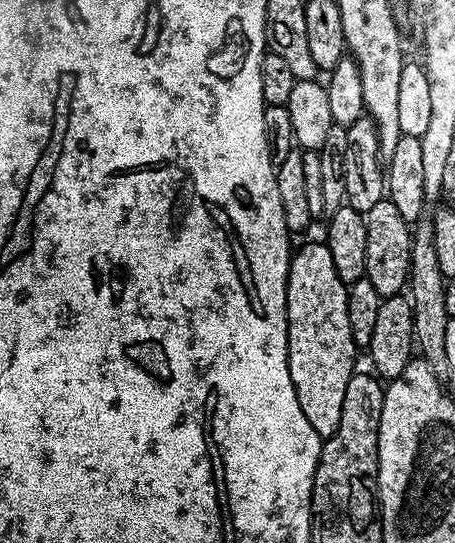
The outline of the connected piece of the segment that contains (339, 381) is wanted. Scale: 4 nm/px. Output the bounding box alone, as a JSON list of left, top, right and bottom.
[287,241,357,439]

